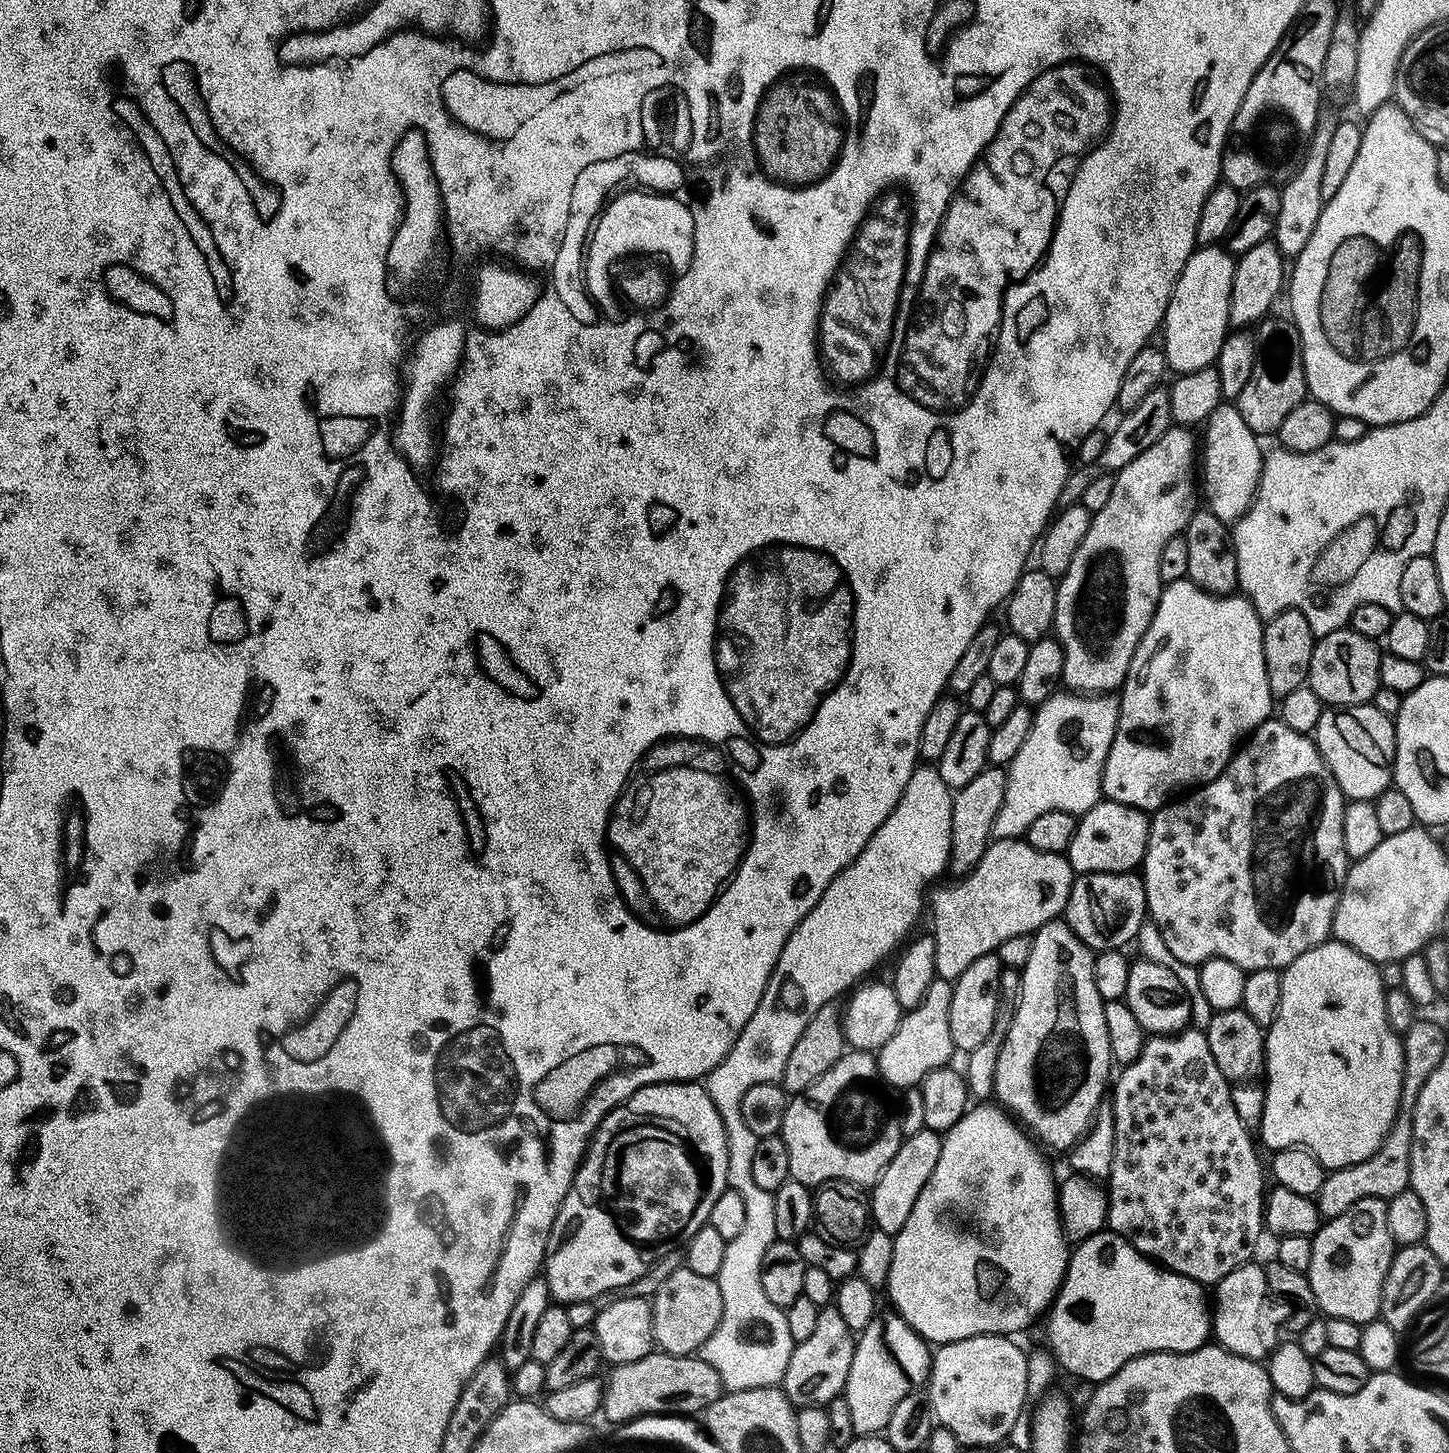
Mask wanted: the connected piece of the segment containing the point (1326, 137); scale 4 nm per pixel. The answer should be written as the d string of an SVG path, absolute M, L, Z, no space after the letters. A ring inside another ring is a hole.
M1317 127L1316 135L1305 148L1295 176L1283 181L1280 188L1280 209L1274 213L1274 243L1285 257L1295 258L1310 242L1314 226L1318 226L1320 211L1324 209L1326 197L1322 194L1322 174L1326 170L1326 154L1330 154L1331 131Z

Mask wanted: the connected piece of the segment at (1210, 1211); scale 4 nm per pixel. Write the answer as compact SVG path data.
M1189 1026L1182 1032L1172 1034L1156 1034L1144 1041L1144 1053L1133 1064L1125 1064L1119 1069L1120 1077L1115 1077L1114 1087L1110 1092L1110 1105L1114 1118L1113 1160L1110 1162L1109 1174L1106 1177L1108 1195L1107 1227L1126 1238L1146 1257L1159 1262L1163 1267L1205 1286L1215 1286L1226 1278L1236 1267L1249 1263L1256 1252L1256 1243L1260 1240L1260 1232L1265 1231L1264 1202L1266 1187L1266 1168L1260 1165L1260 1156L1256 1153L1257 1145L1254 1136L1234 1108L1231 1097L1233 1085L1218 1070L1218 1062L1214 1062L1214 1054L1210 1054L1210 1042L1207 1035L1195 1026Z

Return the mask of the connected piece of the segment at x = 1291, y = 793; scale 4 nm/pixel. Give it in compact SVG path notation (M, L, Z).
M1269 718L1260 723L1233 752L1232 759L1218 774L1218 778L1214 778L1209 784L1199 785L1179 798L1169 799L1161 808L1151 813L1142 875L1148 916L1162 934L1166 950L1170 950L1170 954L1174 954L1174 958L1178 958L1178 962L1183 964L1199 966L1217 956L1226 958L1243 970L1253 972L1263 968L1283 970L1294 962L1294 958L1306 954L1306 950L1325 943L1332 936L1336 903L1340 901L1340 886L1344 883L1350 867L1342 842L1342 814L1345 803L1346 798L1334 774L1330 774L1311 735L1290 730L1290 726L1286 726L1279 718Z

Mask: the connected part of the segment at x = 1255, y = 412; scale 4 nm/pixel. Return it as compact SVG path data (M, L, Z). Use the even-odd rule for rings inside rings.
M1269 315L1255 325L1256 357L1254 370L1250 374L1250 382L1240 396L1235 397L1237 410L1250 426L1252 433L1258 438L1265 438L1279 433L1282 422L1286 422L1286 414L1294 410L1309 395L1306 374L1304 373L1304 351L1300 349L1300 331L1295 320L1287 315Z

